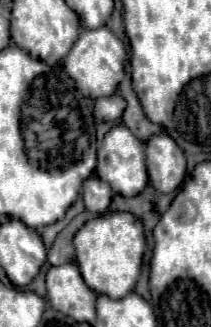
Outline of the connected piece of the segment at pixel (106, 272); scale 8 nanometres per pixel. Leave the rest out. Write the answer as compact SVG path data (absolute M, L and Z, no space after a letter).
M115 211L87 221L75 233L73 245L75 259L87 287L91 287L95 293L109 295L111 299L121 299L133 291L141 271L141 257L145 251L143 225L133 213Z

